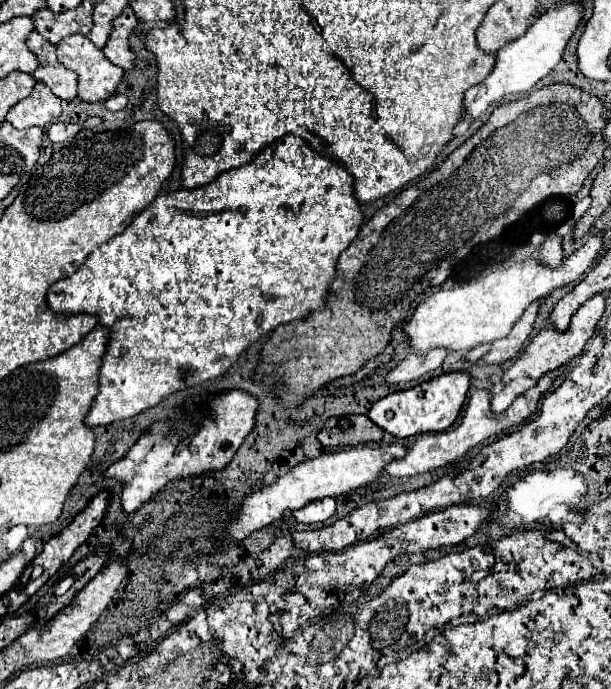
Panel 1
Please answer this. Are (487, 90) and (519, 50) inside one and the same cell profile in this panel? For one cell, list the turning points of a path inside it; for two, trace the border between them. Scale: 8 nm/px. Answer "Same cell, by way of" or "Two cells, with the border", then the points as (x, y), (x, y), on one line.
Same cell, by way of (505, 71)

